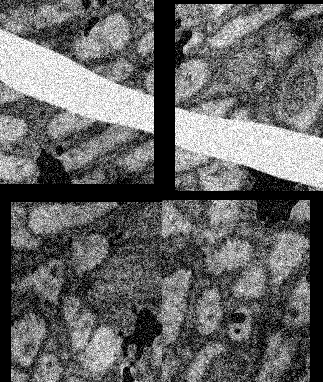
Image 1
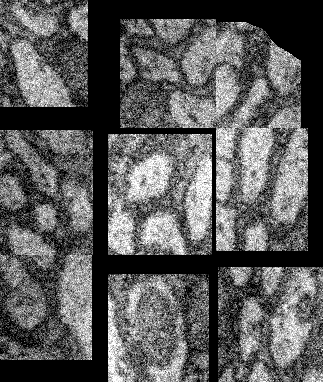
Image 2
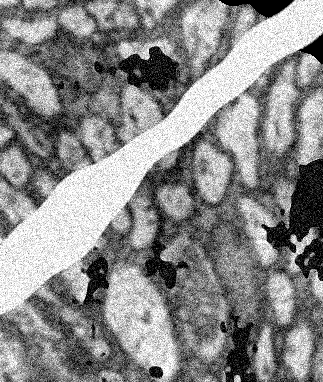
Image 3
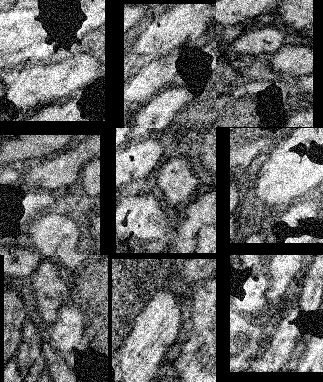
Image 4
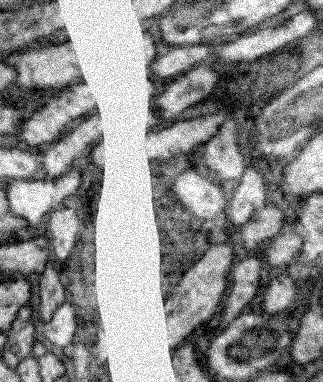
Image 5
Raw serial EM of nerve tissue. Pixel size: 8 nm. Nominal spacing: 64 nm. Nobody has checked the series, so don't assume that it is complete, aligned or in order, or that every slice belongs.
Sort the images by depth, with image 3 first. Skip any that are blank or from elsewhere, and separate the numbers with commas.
3, 4, 2, 5, 1

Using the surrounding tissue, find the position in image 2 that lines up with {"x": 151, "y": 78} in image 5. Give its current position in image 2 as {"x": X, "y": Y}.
{"x": 253, "y": 227}

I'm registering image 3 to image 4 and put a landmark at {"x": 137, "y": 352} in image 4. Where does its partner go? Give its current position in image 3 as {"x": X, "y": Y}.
{"x": 29, "y": 80}

